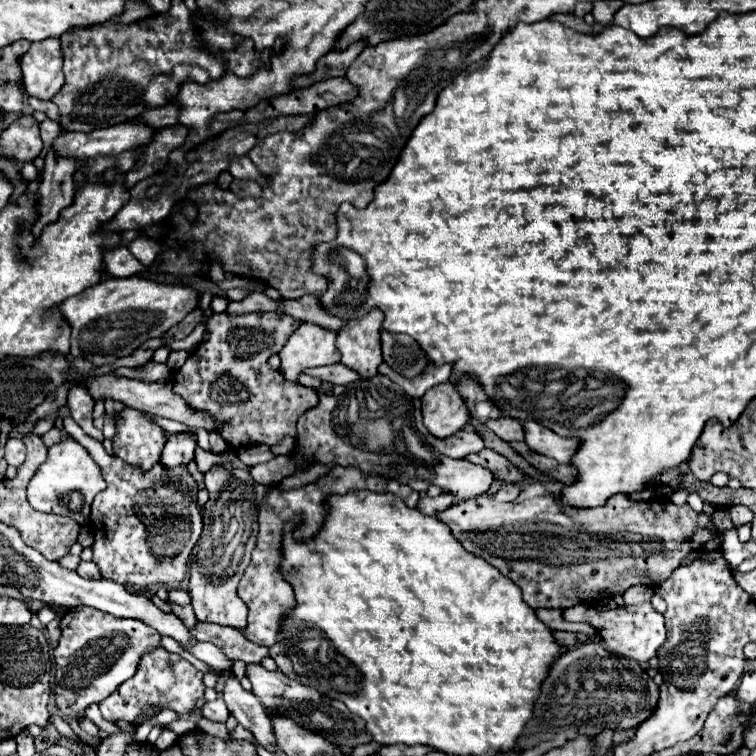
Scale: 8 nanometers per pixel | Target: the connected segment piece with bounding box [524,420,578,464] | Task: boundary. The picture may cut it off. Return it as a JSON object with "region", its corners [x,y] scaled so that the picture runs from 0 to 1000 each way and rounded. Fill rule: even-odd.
{"region":[[[706,556],[693,558],[693,574],[696,574],[696,587],[704,598],[728,603],[728,606],[738,608],[741,614],[754,611],[757,601],[765,593],[762,579],[743,579],[743,577],[733,574],[730,569],[709,561]]]}

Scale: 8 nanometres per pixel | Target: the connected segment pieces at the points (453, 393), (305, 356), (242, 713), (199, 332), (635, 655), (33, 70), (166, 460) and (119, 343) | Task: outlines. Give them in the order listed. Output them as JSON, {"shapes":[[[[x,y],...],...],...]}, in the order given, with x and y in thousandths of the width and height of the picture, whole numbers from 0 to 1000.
{"shapes":[[[[595,505],[579,508],[577,513],[566,516],[556,526],[556,532],[561,563],[574,579],[598,577],[601,571],[611,569],[622,553],[614,529]]],[[[399,426],[394,431],[394,437],[381,447],[381,452],[376,455],[376,460],[370,463],[370,495],[376,497],[376,503],[381,505],[394,505],[394,497],[405,489],[405,487],[418,487],[418,484],[431,484],[431,481],[444,481],[450,476],[450,466],[444,460],[444,439],[423,434],[418,429],[407,429]]],[[[307,894],[296,907],[294,923],[296,923],[304,944],[312,947],[315,958],[320,958],[325,966],[331,966],[347,989],[365,995],[368,987],[365,987],[357,947],[354,947],[354,942],[349,942],[347,931],[339,926],[339,921],[333,921],[333,915],[325,915],[317,907],[317,902]]],[[[267,426],[258,433],[258,435],[241,450],[225,450],[221,440],[216,443],[218,458],[224,459],[226,464],[246,463],[255,464],[269,450],[269,442],[272,437],[272,427]]],[[[762,799],[762,804],[751,804],[743,810],[746,820],[751,823],[778,823],[786,828],[799,847],[799,852],[815,862],[817,868],[836,870],[847,878],[860,876],[870,868],[870,857],[881,847],[881,831],[878,831],[878,815],[862,804],[862,799],[844,799],[844,802],[828,802],[828,804],[812,804],[794,810],[778,799]]],[[[74,50],[45,56],[29,74],[29,114],[37,127],[66,132],[85,111],[79,58]]],[[[251,577],[225,579],[214,595],[212,614],[220,622],[230,622],[233,616],[246,616],[257,606],[257,593],[259,593],[259,582]]],[[[183,365],[172,368],[146,368],[138,373],[130,373],[119,381],[114,381],[108,389],[95,392],[77,402],[77,413],[95,434],[95,447],[101,447],[101,458],[93,460],[93,474],[114,474],[124,484],[148,481],[153,474],[169,471],[175,463],[180,463],[188,452],[196,447],[209,447],[220,437],[225,437],[230,429],[235,429],[251,410],[257,410],[262,402],[262,386],[254,378],[238,378],[238,376],[209,376],[201,370],[190,370]]]]}

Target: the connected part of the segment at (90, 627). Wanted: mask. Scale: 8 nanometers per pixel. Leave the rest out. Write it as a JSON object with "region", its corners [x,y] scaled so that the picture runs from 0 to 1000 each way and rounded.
{"region":[[[95,804],[79,820],[82,841],[74,870],[74,931],[85,947],[111,942],[122,929],[143,923],[183,886],[185,870],[212,854],[214,841],[185,820],[127,810],[127,804]]]}

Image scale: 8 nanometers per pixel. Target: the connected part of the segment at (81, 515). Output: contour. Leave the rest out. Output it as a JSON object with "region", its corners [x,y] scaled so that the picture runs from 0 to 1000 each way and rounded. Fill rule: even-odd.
{"region":[[[90,579],[69,593],[63,593],[63,606],[48,627],[42,630],[37,640],[37,661],[40,667],[53,677],[79,680],[79,683],[95,683],[106,693],[116,693],[116,677],[124,656],[138,648],[138,632],[132,630],[132,619],[127,611],[116,603],[116,598],[101,587],[98,579]]]}

